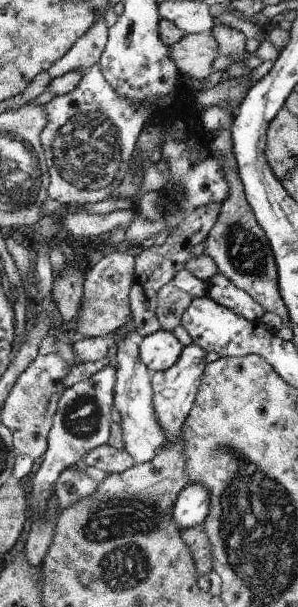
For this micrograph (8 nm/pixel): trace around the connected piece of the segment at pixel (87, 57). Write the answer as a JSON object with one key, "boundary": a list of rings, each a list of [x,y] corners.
{"boundary":[[[104,16],[95,20],[95,24],[69,48],[65,56],[47,70],[51,79],[65,76],[67,72],[79,70],[84,75],[95,64],[98,64],[107,45],[108,28]]]}

